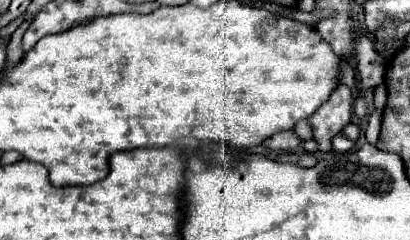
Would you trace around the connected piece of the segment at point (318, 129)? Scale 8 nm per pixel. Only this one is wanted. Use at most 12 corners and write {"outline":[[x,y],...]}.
{"outline":[[338,85],[308,119],[318,151],[332,149],[332,137],[350,123],[354,99]]}

